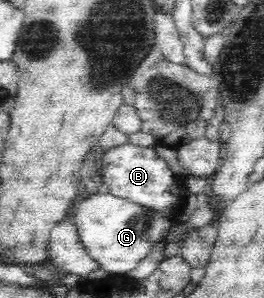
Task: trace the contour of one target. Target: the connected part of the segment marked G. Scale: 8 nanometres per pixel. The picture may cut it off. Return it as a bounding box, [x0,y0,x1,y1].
[74,190,171,275]

